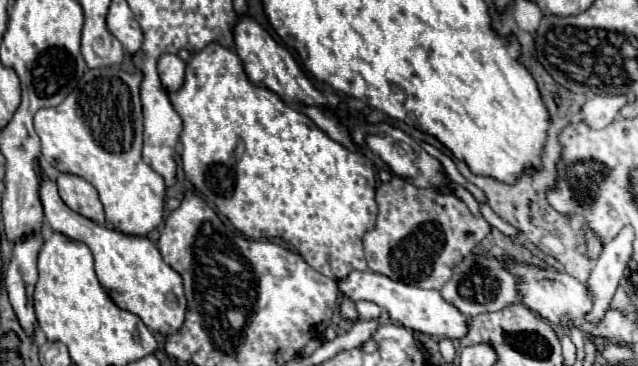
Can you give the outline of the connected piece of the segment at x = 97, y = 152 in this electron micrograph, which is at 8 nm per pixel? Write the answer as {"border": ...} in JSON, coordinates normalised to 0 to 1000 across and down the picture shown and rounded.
{"border":[[[160,183],[160,189],[141,189],[129,205],[129,216],[122,221],[122,232],[113,243],[113,254],[91,287],[91,292],[78,292],[78,298],[63,298],[53,320],[53,347],[56,363],[66,385],[66,440],[75,445],[82,462],[88,462],[91,473],[110,473],[110,478],[122,478],[129,489],[135,489],[138,500],[144,500],[150,511],[150,522],[157,527],[157,549],[163,560],[166,577],[166,604],[179,615],[179,626],[201,637],[201,642],[232,642],[251,604],[254,604],[254,571],[257,571],[257,489],[223,440],[223,292],[219,292],[219,221],[223,205],[213,199],[197,199],[185,183]]]}

